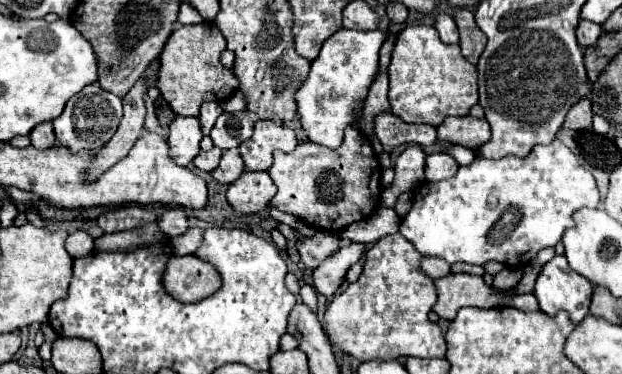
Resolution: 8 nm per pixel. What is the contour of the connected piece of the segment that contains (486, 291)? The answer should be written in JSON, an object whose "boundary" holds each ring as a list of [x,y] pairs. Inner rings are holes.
{"boundary":[[[449,273],[447,277],[435,279],[437,287],[437,303],[433,311],[443,319],[453,319],[461,307],[499,307],[509,305],[507,297],[495,295],[489,285],[481,277],[465,275],[465,273]]]}

